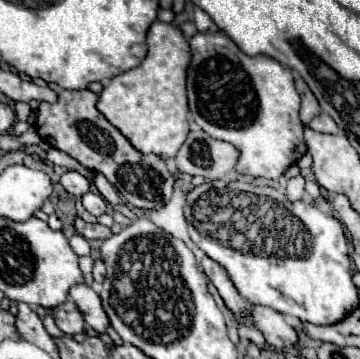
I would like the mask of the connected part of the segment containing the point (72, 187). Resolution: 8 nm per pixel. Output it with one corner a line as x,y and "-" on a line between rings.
65,172
65,174
61,174
61,186
65,188
65,192
67,194
71,194
71,196
75,196
75,198
79,198
79,196
83,196
87,190
89,190
89,180
85,178
85,176
81,176
79,172

